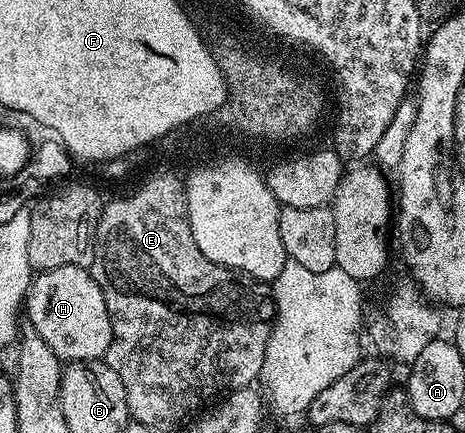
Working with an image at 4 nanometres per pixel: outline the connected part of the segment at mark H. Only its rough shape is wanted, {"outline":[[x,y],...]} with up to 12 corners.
{"outline":[[85,267],[30,280],[24,315],[66,363],[102,359],[112,321]]}

